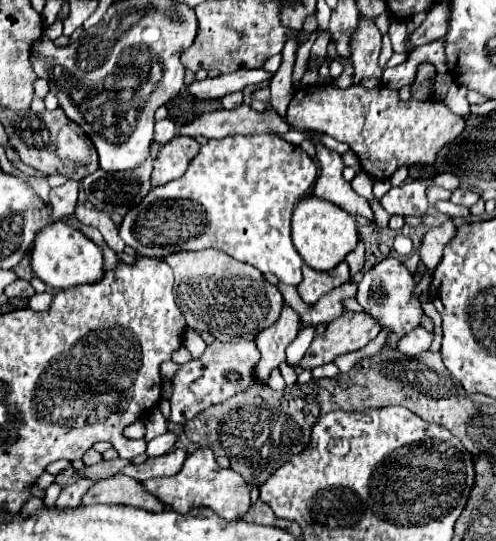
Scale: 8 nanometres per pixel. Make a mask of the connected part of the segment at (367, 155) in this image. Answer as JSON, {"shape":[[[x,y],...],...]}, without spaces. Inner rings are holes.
{"shape":[[[314,84],[298,88],[288,112],[286,122],[290,128],[304,128],[320,134],[328,134],[338,142],[344,142],[350,146],[350,150],[360,158],[362,170],[370,174],[376,180],[390,178],[400,168],[412,168],[412,166],[432,166],[438,152],[450,144],[466,126],[466,120],[452,114],[444,102],[436,100],[400,100],[398,90],[388,88],[386,84],[378,84],[376,88],[364,88],[360,84],[352,84],[350,88],[336,88],[334,84]]]}

